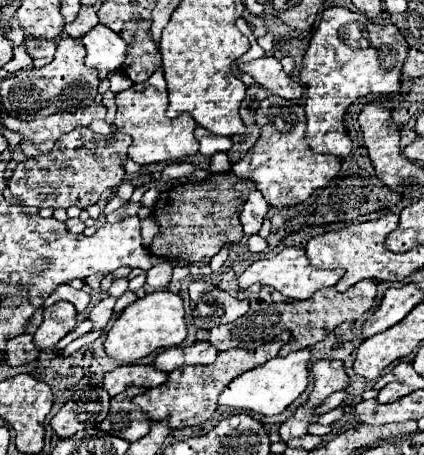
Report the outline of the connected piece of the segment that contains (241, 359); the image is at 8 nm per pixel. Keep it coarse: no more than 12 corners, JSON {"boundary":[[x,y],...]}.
{"boundary":[[269,344],[219,352],[135,398],[171,428],[203,424],[225,384],[271,358]]}

